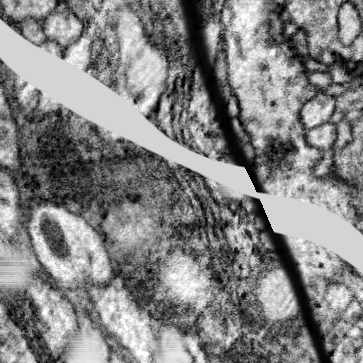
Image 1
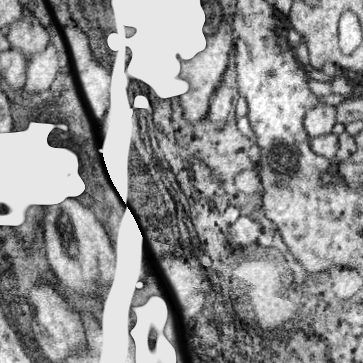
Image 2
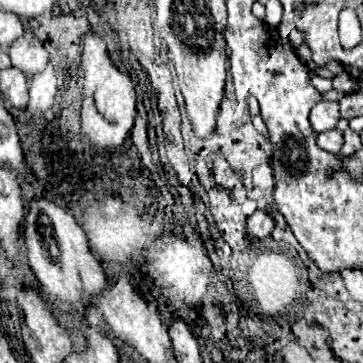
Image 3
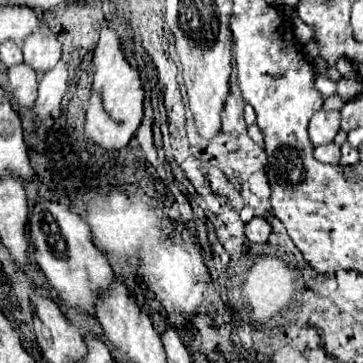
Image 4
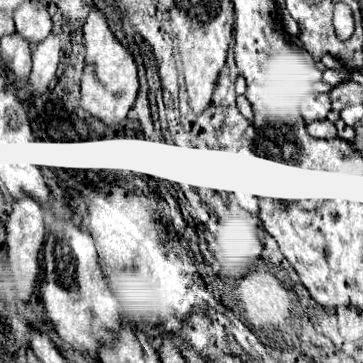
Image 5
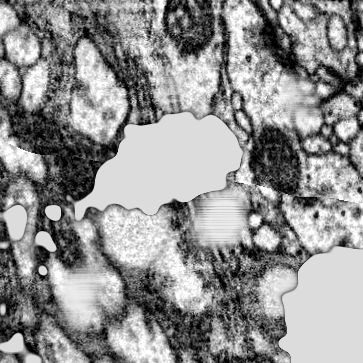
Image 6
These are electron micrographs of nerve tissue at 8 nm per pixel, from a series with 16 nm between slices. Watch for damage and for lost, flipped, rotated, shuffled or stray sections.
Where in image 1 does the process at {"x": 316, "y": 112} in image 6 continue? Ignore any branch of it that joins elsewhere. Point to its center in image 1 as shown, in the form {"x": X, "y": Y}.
{"x": 317, "y": 113}

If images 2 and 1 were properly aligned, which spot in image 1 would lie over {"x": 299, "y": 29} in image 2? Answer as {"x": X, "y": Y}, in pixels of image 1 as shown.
{"x": 295, "y": 19}

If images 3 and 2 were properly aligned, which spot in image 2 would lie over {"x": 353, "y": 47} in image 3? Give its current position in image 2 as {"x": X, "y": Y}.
{"x": 353, "y": 50}

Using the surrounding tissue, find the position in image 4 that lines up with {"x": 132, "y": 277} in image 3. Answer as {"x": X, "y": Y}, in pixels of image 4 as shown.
{"x": 127, "y": 280}

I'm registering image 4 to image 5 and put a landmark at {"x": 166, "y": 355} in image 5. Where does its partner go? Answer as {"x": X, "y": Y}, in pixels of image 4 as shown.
{"x": 170, "y": 347}

